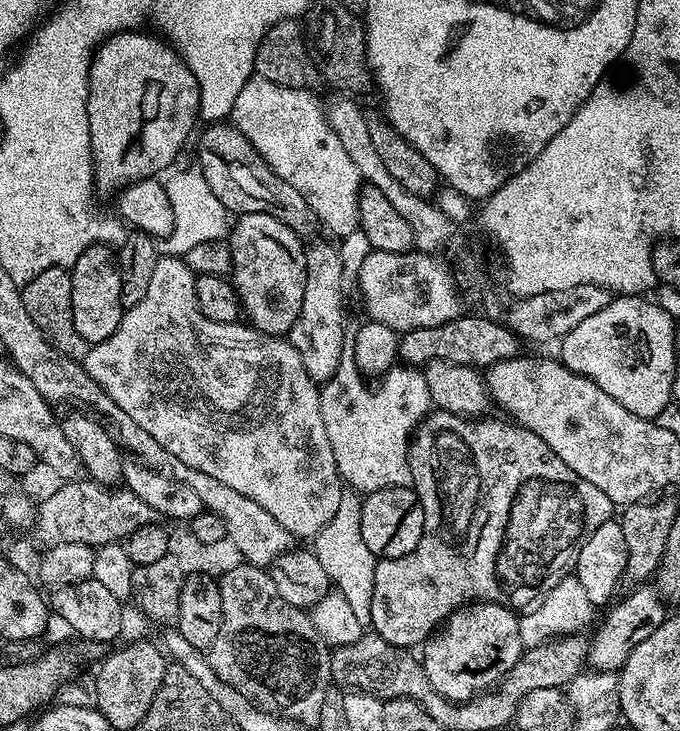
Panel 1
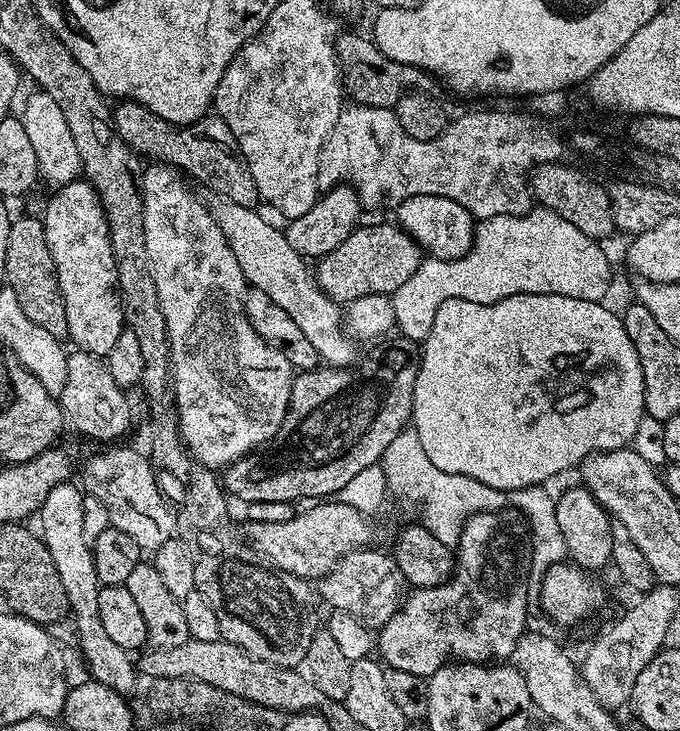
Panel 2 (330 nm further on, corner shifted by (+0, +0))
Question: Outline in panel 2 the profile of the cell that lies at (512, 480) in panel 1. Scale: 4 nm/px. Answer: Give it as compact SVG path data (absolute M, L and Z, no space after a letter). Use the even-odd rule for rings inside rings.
M477 512L475 516L468 517L460 529L460 543L454 548L456 569L452 571L451 580L442 586L415 589L405 599L400 611L394 614L394 618L390 618L390 622L379 629L378 656L388 668L406 670L406 674L427 678L445 664L504 662L515 653L518 642L529 627L529 565L526 563L526 552L524 556L522 549L515 548L515 538L508 536L506 517L498 512Z

